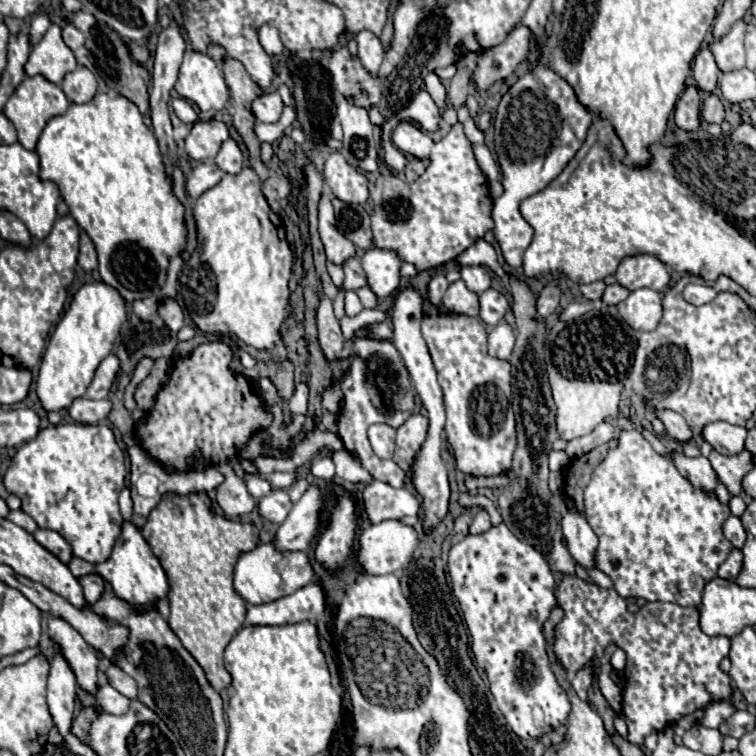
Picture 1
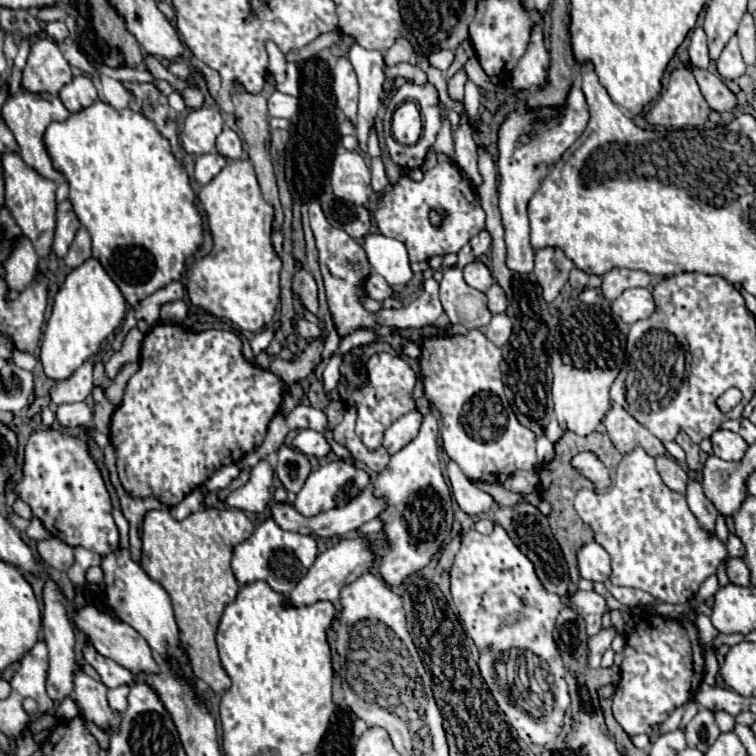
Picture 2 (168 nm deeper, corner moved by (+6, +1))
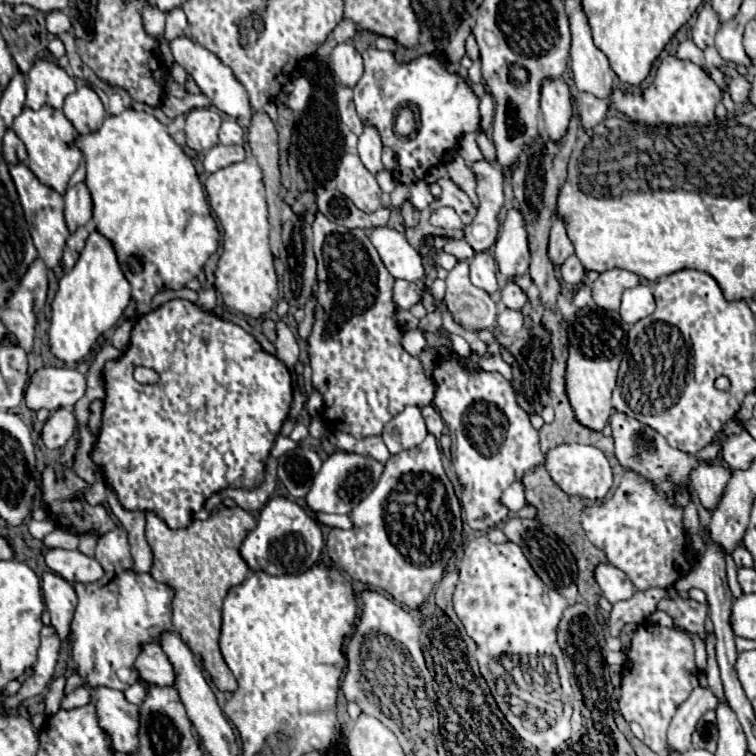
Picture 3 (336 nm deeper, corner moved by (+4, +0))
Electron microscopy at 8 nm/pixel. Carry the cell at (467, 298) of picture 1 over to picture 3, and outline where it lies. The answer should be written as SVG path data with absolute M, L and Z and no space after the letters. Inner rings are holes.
M458 262L446 278L446 308L464 330L490 330L496 324L498 306L492 296L476 288L468 278L468 262Z

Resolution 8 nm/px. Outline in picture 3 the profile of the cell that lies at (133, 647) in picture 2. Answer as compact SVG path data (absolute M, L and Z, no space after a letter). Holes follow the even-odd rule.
M156 642L142 644L140 654L134 662L140 680L146 684L156 684L156 686L172 686L174 684L174 670L164 656L162 648Z

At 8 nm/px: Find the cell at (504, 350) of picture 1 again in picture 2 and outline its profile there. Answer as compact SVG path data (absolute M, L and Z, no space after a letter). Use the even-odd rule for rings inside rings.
M506 313L494 315L492 321L490 321L490 325L484 329L484 333L486 333L486 337L494 345L502 347L510 339L510 333L512 333L512 321L510 321L510 317Z

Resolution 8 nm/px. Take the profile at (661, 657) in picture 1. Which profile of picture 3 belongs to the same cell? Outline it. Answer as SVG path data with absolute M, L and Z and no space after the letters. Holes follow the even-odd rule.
M680 596L672 600L662 600L657 608L674 618L680 630L664 628L654 622L642 622L632 636L632 646L630 646L624 672L622 672L622 688L620 688L620 698L618 698L620 714L624 716L628 724L638 722L642 726L644 744L656 754L664 754L666 730L676 708L690 696L692 688L698 686L694 646L687 633L695 633L705 641L708 606L702 605L704 608L699 608L698 602L694 602L691 598L683 599Z

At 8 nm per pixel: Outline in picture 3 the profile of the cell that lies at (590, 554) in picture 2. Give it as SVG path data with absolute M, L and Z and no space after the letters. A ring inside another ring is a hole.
M598 564L594 570L594 578L610 604L616 604L620 600L628 600L636 592L632 582L626 580L624 572L620 572L616 566Z

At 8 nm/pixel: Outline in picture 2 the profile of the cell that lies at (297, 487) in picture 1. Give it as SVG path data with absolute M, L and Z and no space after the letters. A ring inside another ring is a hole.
M286 443L278 449L276 475L288 493L296 495L302 489L306 477L310 475L310 469L312 469L312 465L304 453L298 453L296 449L288 447Z

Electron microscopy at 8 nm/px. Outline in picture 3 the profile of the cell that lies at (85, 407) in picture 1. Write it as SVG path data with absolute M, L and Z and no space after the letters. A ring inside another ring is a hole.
M70 408L56 410L42 428L42 440L48 448L60 448L68 442L68 438L76 432L76 416L72 416Z

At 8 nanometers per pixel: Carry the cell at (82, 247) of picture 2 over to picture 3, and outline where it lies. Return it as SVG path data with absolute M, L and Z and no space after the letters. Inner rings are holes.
M82 226L82 228L78 228L78 230L76 230L68 240L66 240L64 258L62 258L62 264L64 264L64 268L66 268L66 270L72 270L72 266L76 264L76 260L78 260L80 252L82 252L82 248L84 248L86 240L88 240L88 236L90 236L88 228L86 228L86 226Z

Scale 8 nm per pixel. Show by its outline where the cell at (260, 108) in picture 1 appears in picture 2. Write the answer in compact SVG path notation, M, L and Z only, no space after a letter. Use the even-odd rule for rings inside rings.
M274 91L272 97L268 99L268 111L270 111L270 117L292 119L298 113L298 97Z

